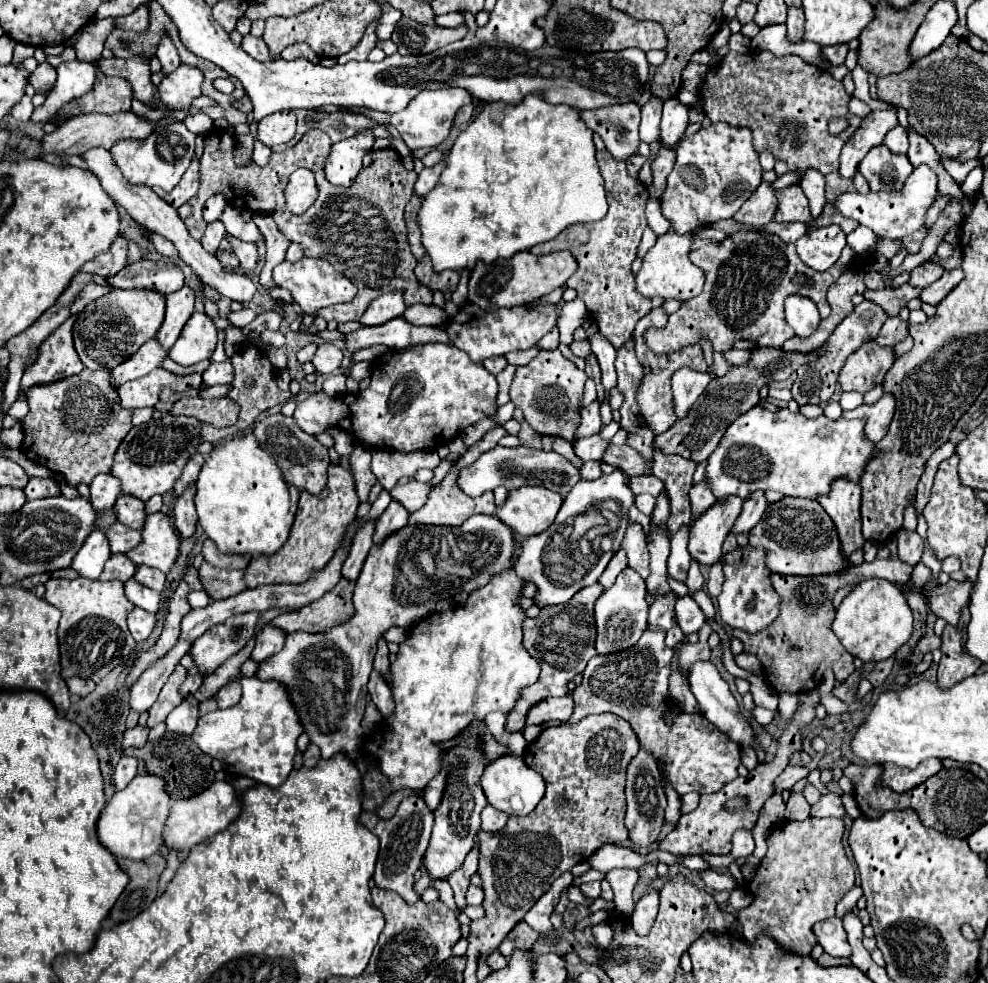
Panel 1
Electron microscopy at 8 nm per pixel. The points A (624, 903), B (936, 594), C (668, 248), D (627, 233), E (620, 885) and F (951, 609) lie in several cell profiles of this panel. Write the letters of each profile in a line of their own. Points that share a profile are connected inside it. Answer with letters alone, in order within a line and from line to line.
A E
B F
C
D

